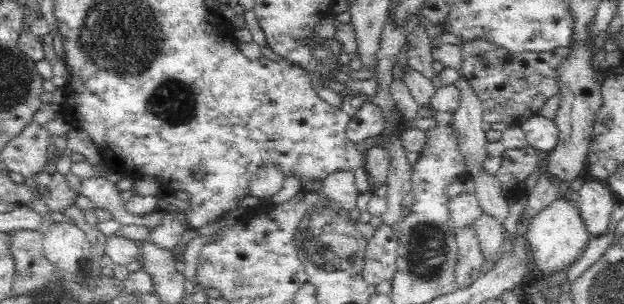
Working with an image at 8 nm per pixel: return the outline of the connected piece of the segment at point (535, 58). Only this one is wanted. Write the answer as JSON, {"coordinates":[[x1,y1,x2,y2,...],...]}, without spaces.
{"coordinates":[[483,38,462,42,462,76,467,78,482,102,485,125,498,122,526,122,536,116,548,98,558,92,559,66,570,54,569,44,545,53,510,53]]}

